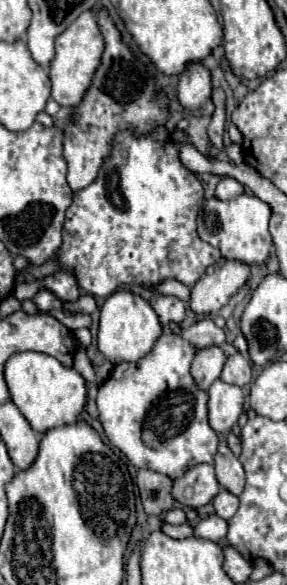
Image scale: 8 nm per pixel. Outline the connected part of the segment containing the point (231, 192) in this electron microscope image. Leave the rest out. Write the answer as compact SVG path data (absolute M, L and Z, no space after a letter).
M222 177L222 181L216 187L216 197L220 197L220 199L234 199L242 193L244 193L244 185L232 177Z

